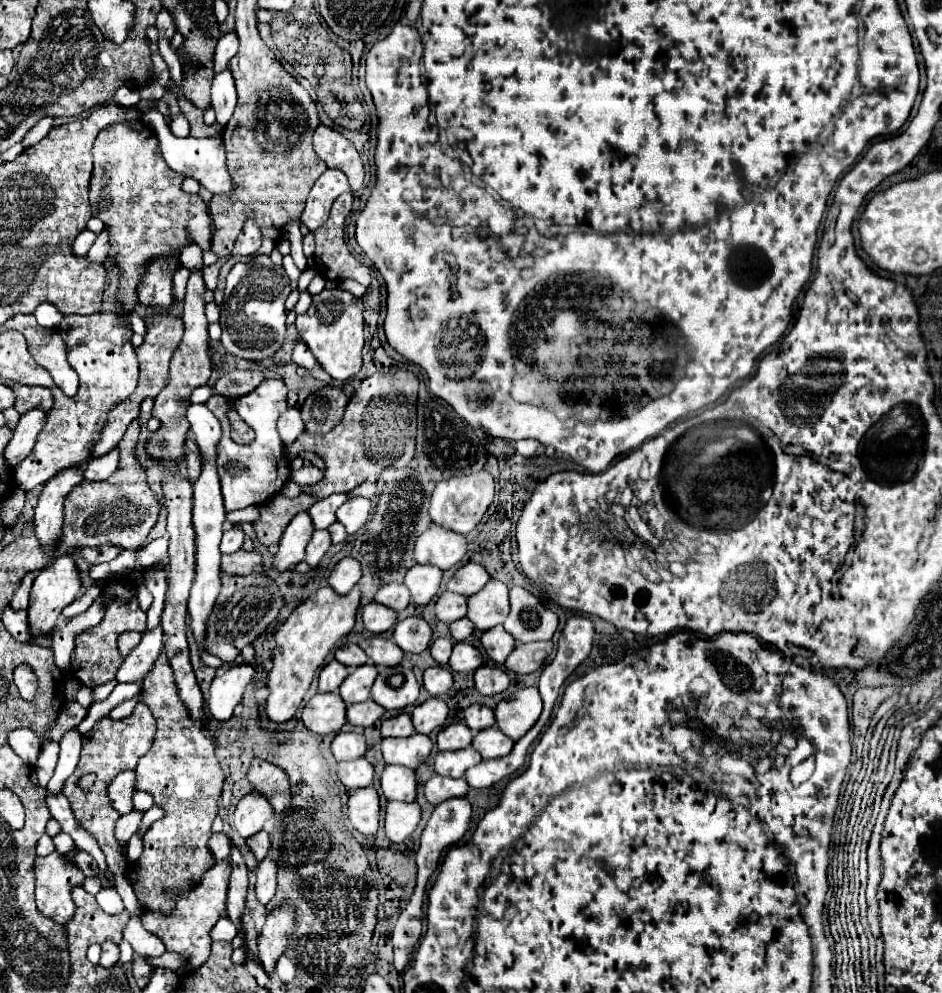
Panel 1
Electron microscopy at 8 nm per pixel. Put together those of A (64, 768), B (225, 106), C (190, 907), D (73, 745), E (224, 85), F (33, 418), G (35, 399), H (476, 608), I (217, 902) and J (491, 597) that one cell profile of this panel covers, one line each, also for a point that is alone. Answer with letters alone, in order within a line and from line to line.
A D
B E
C I
F
G
H J

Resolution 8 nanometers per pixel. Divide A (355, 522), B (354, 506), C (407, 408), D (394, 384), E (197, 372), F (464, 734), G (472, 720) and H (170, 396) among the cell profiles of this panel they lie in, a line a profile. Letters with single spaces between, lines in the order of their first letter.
A B
C D
E H
F
G

